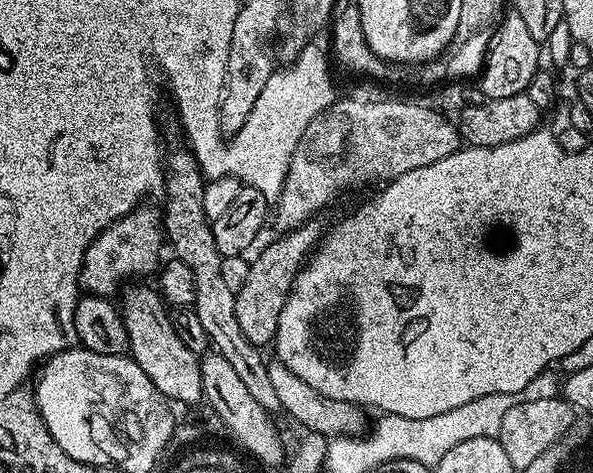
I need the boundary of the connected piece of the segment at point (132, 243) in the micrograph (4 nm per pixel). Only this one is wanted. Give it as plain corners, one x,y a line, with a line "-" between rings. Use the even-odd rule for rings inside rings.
140,205
134,211
121,217
117,222
109,224
100,235
96,235
87,246
87,253
81,260
79,281
82,290
89,295
115,294
128,281
138,280
160,266
159,250
165,247
163,216
160,208

